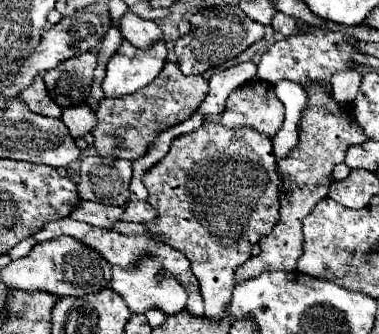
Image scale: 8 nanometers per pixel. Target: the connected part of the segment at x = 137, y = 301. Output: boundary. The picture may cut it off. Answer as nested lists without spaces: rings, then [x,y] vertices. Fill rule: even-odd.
[[[143,258],[143,262],[139,262],[135,266],[135,270],[121,270],[121,268],[115,268],[113,270],[113,278],[111,278],[111,288],[115,292],[119,292],[133,314],[145,314],[149,308],[159,308],[163,310],[165,314],[175,314],[179,310],[185,308],[185,302],[187,302],[187,292],[183,290],[183,286],[175,280],[175,278],[163,278],[159,280],[157,278],[157,272],[159,272],[159,262],[155,262],[153,258]]]

